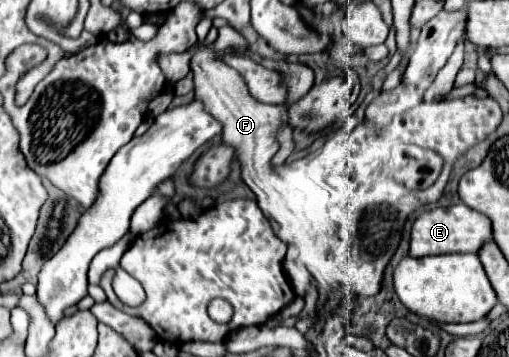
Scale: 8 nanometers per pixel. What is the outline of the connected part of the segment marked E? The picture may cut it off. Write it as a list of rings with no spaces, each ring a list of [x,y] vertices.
[[[456,204],[456,206],[448,206],[448,208],[434,208],[428,212],[422,212],[410,230],[410,256],[414,258],[422,258],[422,256],[430,256],[430,254],[452,254],[452,252],[478,252],[480,246],[490,238],[492,234],[492,226],[490,220],[464,206],[464,204]]]

